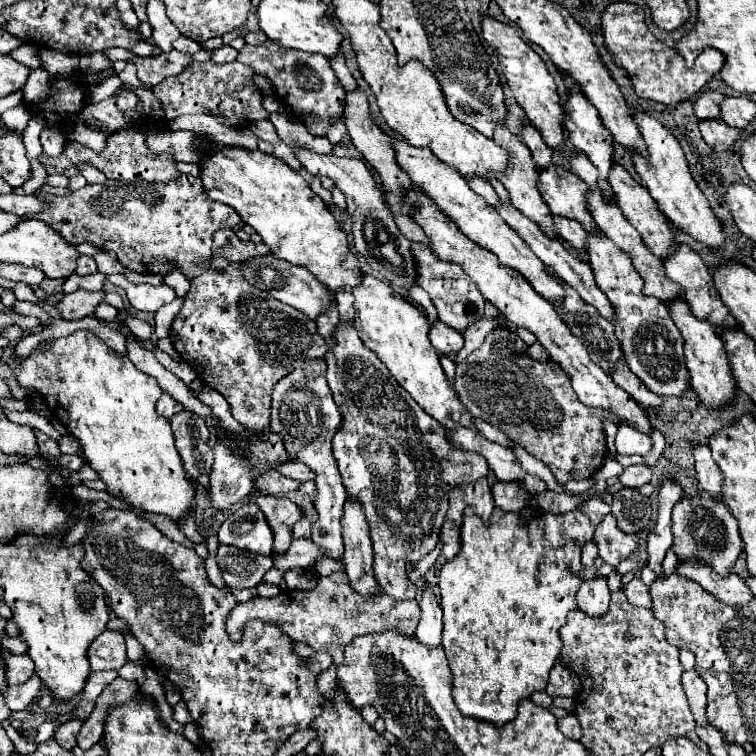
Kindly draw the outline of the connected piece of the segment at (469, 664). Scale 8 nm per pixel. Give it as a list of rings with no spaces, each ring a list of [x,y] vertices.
[[[589,498],[585,500],[579,508],[563,514],[549,514],[549,512],[537,512],[529,520],[523,520],[519,512],[505,512],[501,508],[495,508],[489,524],[485,524],[479,516],[473,514],[471,506],[465,508],[463,512],[463,522],[461,522],[461,550],[453,560],[447,560],[441,568],[439,576],[439,588],[441,588],[441,608],[443,608],[443,648],[447,654],[449,670],[453,674],[453,700],[457,708],[461,710],[463,716],[471,716],[477,720],[487,720],[491,724],[503,726],[505,722],[513,720],[517,714],[517,704],[523,698],[529,698],[537,690],[545,690],[549,682],[549,670],[557,662],[557,654],[561,652],[561,638],[559,638],[559,628],[565,624],[567,612],[577,608],[577,590],[583,584],[583,578],[577,574],[583,570],[581,564],[581,548],[593,538],[595,526],[611,512],[611,506],[605,504],[601,498]]]

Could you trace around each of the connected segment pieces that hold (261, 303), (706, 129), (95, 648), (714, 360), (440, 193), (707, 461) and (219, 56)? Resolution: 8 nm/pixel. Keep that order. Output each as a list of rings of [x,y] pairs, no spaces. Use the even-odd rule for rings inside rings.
[[[221,230],[213,235],[212,259],[209,270],[191,282],[189,292],[185,294],[185,304],[171,324],[169,338],[173,348],[181,358],[197,372],[199,380],[221,392],[231,404],[233,418],[251,432],[265,430],[269,426],[269,408],[271,408],[271,388],[281,380],[289,370],[303,366],[309,358],[323,358],[327,344],[317,332],[313,320],[305,314],[299,314],[291,306],[275,300],[263,290],[251,286],[243,280],[239,266],[255,256],[266,255],[269,247],[263,243],[255,244],[251,240],[242,241],[233,230]]]
[[[703,120],[699,124],[699,130],[703,134],[703,140],[715,150],[715,152],[731,152],[735,140],[741,136],[741,130],[727,126],[723,120]]]
[[[105,630],[101,636],[97,636],[93,640],[87,656],[89,656],[89,662],[91,662],[91,670],[95,670],[95,672],[99,672],[99,670],[119,670],[127,662],[123,634],[113,632],[113,630]]]
[[[675,298],[673,302],[667,304],[667,308],[669,308],[669,314],[671,314],[675,326],[679,328],[679,332],[685,340],[685,346],[683,346],[685,366],[689,370],[693,390],[697,390],[699,398],[709,408],[717,408],[717,406],[729,402],[735,396],[735,380],[733,380],[733,374],[729,368],[725,346],[723,346],[721,338],[717,336],[715,326],[711,326],[707,320],[699,320],[697,316],[693,316],[691,308],[687,306],[687,302],[683,298]]]
[[[393,140],[391,148],[395,150],[397,164],[409,174],[413,186],[419,186],[437,204],[437,208],[459,226],[459,230],[465,236],[469,236],[479,246],[491,250],[503,266],[511,266],[513,270],[523,274],[525,280],[533,286],[533,290],[541,294],[545,300],[549,300],[555,306],[561,302],[563,288],[559,286],[559,282],[543,270],[543,262],[529,250],[529,246],[525,246],[525,242],[507,226],[507,222],[501,222],[501,216],[497,214],[497,210],[489,206],[483,196],[475,194],[467,186],[461,172],[453,170],[453,166],[445,166],[443,162],[437,162],[437,156],[431,154],[429,148],[409,146],[405,140]]]
[[[691,442],[689,448],[693,450],[693,458],[695,458],[695,470],[697,470],[697,482],[699,482],[697,490],[705,490],[713,494],[715,498],[719,498],[721,496],[721,472],[715,460],[711,458],[709,446]]]
[[[221,46],[213,52],[213,62],[219,62],[219,64],[225,64],[225,62],[233,62],[237,58],[237,50],[231,48],[231,46]]]

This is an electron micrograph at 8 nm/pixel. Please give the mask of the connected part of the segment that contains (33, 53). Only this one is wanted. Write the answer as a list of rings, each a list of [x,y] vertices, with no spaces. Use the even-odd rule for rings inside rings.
[[[27,44],[27,46],[23,46],[23,48],[17,48],[17,50],[13,50],[11,54],[9,54],[13,60],[17,60],[17,62],[21,62],[21,64],[25,64],[25,66],[29,66],[29,68],[39,68],[39,58],[37,58],[37,48],[35,46],[31,46],[31,44]]]

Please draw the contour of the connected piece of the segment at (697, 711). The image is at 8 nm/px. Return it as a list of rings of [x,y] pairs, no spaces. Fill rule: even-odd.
[[[683,672],[681,682],[683,682],[685,694],[687,694],[691,712],[695,716],[695,722],[705,728],[709,724],[707,722],[707,716],[705,716],[705,692],[707,692],[705,682],[695,672]]]

